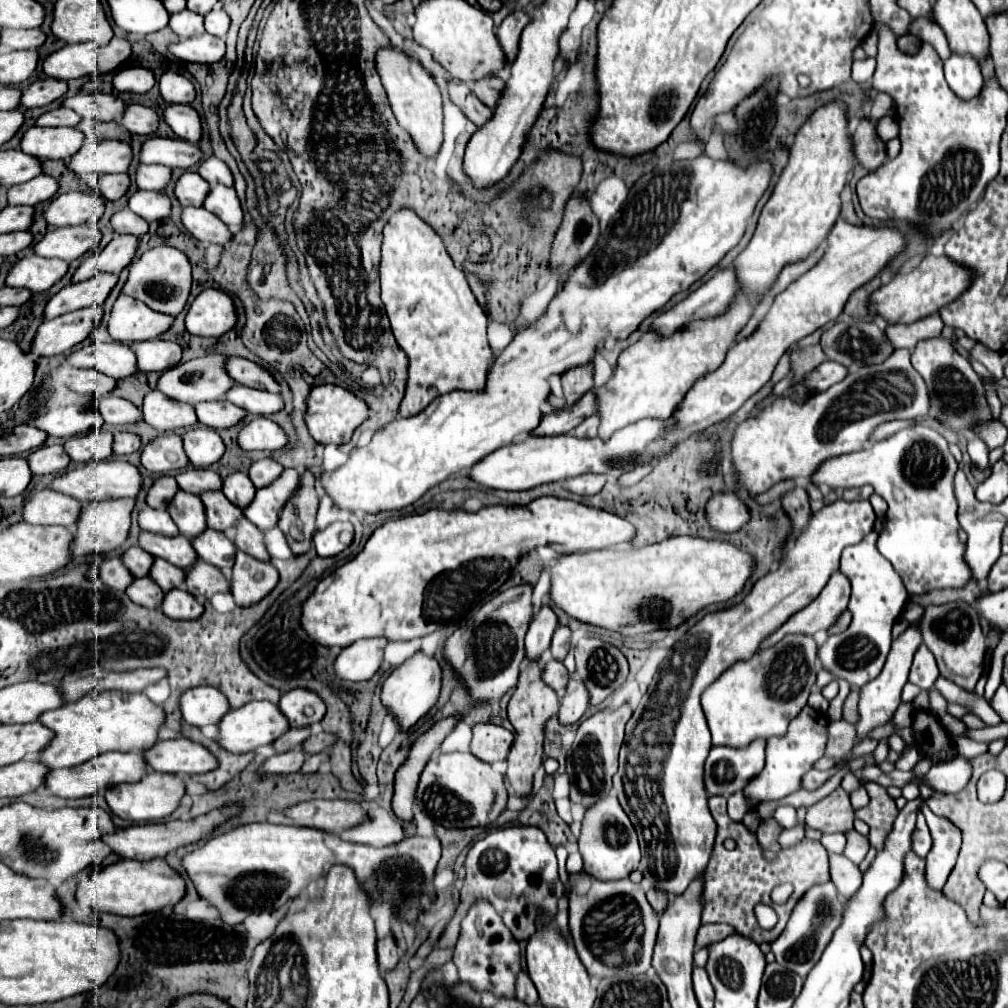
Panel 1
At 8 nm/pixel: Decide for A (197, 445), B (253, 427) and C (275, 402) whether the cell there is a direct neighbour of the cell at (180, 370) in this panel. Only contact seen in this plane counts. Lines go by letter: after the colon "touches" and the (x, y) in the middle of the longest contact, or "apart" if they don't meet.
A: apart
B: apart
C: touches (228, 391)

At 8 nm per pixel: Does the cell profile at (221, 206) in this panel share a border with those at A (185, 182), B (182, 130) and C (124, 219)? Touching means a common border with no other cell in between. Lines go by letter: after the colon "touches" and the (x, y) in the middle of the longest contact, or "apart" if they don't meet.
A: touches (206, 196)
B: apart
C: apart

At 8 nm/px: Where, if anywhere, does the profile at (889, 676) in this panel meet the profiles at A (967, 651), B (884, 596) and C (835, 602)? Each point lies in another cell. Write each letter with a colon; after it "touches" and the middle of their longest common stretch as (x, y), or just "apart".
A: touches (921, 631)
B: touches (882, 666)
C: apart

